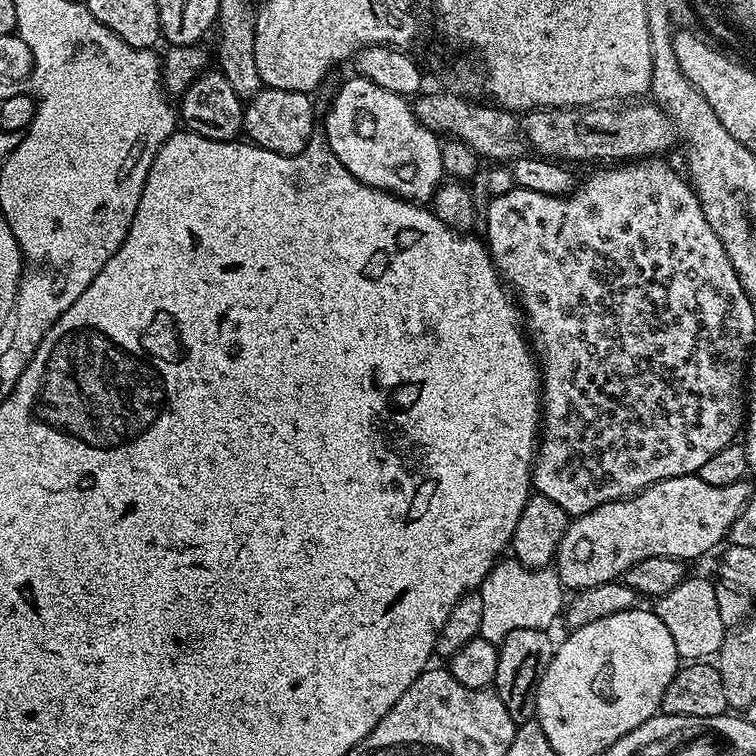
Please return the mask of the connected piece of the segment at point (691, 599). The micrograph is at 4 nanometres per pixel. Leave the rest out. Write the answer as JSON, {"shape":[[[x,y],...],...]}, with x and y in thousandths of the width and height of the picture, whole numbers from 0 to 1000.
{"shape":[[[910,762],[885,786],[866,792],[862,807],[880,824],[903,874],[923,876],[951,864],[960,829],[952,817],[948,786],[948,776],[939,769]]]}

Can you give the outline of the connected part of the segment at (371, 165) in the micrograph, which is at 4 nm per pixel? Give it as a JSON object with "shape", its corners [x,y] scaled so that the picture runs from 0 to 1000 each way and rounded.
{"shape":[[[467,101],[467,106],[458,107],[446,119],[434,155],[430,159],[427,155],[427,184],[434,197],[443,204],[447,214],[452,214],[452,220],[458,220],[458,225],[463,225],[463,230],[468,230],[471,238],[507,254],[517,254],[520,259],[529,259],[534,265],[570,266],[577,247],[589,237],[582,197],[583,181],[553,161],[546,139],[536,128],[516,119],[505,119],[505,114],[495,114],[495,108],[489,108],[481,101]]]}

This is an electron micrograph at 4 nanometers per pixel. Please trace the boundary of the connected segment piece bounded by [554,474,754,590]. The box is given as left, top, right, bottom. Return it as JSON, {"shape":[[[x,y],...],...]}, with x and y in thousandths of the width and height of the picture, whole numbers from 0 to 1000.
{"shape":[[[917,627],[881,632],[876,638],[851,646],[829,661],[802,664],[775,680],[761,684],[753,692],[735,729],[733,753],[747,779],[766,780],[811,771],[816,765],[824,763],[835,746],[849,743],[849,738],[890,735],[893,741],[906,743],[921,741],[925,735],[934,734],[940,725],[959,718],[963,702],[971,696],[971,685],[981,680],[991,659],[997,653],[997,646],[989,639],[988,634],[983,634],[966,643],[939,643],[939,638],[929,638],[926,628]]]}

